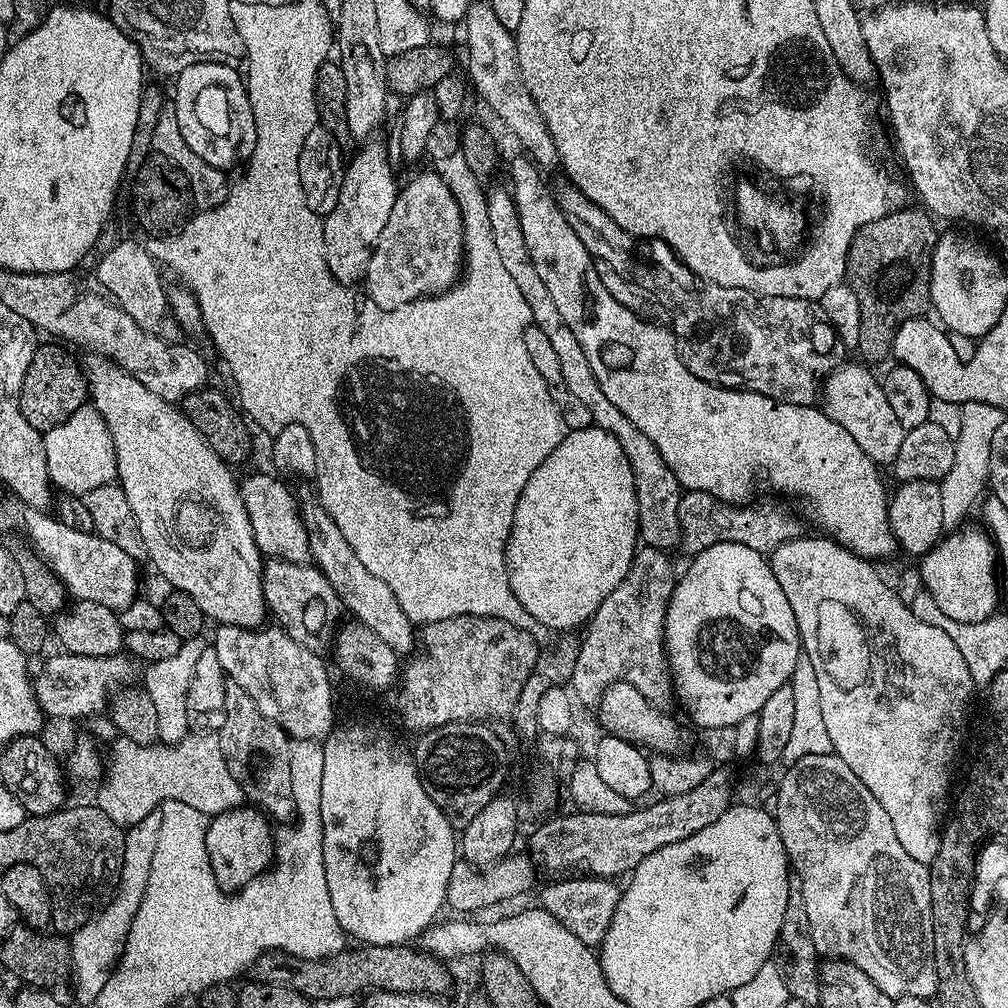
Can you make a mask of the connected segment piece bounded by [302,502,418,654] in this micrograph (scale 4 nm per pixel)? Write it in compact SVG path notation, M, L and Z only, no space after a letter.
M318 503L303 505L302 519L304 528L308 531L308 554L311 563L319 568L320 572L334 586L334 590L340 596L341 605L353 612L359 623L365 624L386 646L390 646L398 654L411 653L418 644L418 632L412 620L406 616L406 610L398 604L398 598L394 596L394 590L382 582L382 578L370 574L362 562L358 562L358 554L354 554L354 546L346 542L342 530L330 518L330 514Z

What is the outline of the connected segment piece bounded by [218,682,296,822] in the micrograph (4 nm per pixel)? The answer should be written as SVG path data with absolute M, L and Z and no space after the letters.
M231 682L226 686L226 722L218 729L222 754L226 758L226 766L230 766L230 774L238 778L245 797L261 812L273 821L288 822L296 815L296 799L294 786L290 786L290 754L288 746L290 737L283 732L242 690L242 686Z

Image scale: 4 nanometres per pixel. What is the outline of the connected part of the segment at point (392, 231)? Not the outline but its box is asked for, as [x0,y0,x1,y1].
[362,170,464,308]

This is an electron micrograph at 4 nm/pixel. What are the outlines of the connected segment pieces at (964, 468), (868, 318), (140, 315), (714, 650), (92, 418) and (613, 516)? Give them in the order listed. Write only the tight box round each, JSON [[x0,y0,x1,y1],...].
[[939,402,1006,530],[846,207,938,366],[94,240,182,342],[664,542,802,730],[43,406,116,498],[506,426,640,634]]

